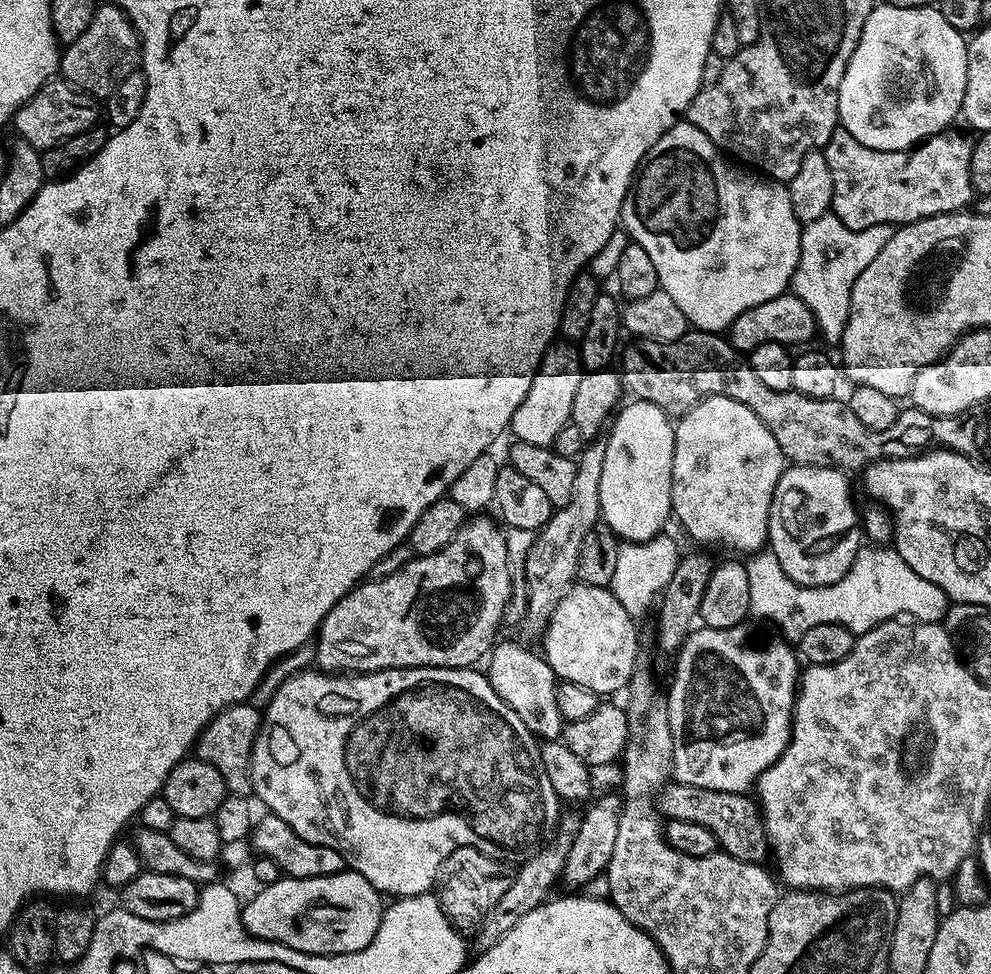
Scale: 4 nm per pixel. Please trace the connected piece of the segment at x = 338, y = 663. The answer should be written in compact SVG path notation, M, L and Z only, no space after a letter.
M476 514L462 526L458 534L442 550L438 550L429 556L413 555L394 574L379 578L368 578L356 585L352 591L347 592L326 614L326 618L320 624L318 635L315 637L316 660L321 669L333 674L355 674L358 672L377 672L383 668L470 668L480 663L491 653L494 641L497 639L496 631L500 628L500 619L512 600L512 564L508 555L508 538L505 529L488 514Z

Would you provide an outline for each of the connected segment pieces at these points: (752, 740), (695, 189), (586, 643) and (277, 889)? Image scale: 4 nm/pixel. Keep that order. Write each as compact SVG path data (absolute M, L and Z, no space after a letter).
M747 623L732 628L697 627L675 653L676 673L668 688L666 707L673 735L672 771L677 784L747 793L792 739L792 708L802 675L797 649L779 635L767 636L748 627Z
M677 122L670 130L666 130L666 134L662 134L662 138L658 138L658 142L654 142L654 146L650 146L650 150L645 154L643 162L636 169L634 183L624 199L622 228L634 243L642 246L646 254L650 254L650 262L654 262L654 270L658 270L660 288L666 294L670 294L670 298L674 298L674 303L682 309L682 314L686 314L689 325L701 332L723 333L734 322L734 318L750 310L750 306L758 306L758 302L770 302L770 298L782 295L791 285L792 275L800 257L802 225L794 214L794 202L790 202L787 183L767 179L733 162L714 146L714 142L710 142L706 134L702 134L702 130L698 130L698 126L687 122Z
M577 583L568 589L548 618L543 631L544 648L542 655L554 670L557 681L566 684L586 686L586 690L594 690L601 697L608 698L611 692L627 689L631 676L638 668L636 663L636 624L630 614L626 614L622 602L611 590L611 587L599 588L589 584Z
M351 870L336 872L333 876L315 876L314 878L298 878L290 876L281 878L273 884L263 885L260 893L252 901L243 905L240 917L244 929L259 940L273 940L279 944L290 946L294 950L302 950L315 956L333 956L334 954L350 954L362 950L374 938L380 925L382 915L381 893L362 874Z

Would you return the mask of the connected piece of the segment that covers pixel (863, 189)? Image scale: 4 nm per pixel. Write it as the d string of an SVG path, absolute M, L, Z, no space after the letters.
M837 126L834 134L830 134L830 142L826 142L822 150L834 182L831 215L850 226L850 230L866 230L883 224L912 224L927 216L967 209L974 200L970 178L974 140L971 135L963 136L952 131L929 136L916 147L903 152L887 152L862 146L854 134Z

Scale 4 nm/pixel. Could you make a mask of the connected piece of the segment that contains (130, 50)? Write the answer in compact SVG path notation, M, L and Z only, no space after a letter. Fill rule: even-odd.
M104 2L97 7L94 18L90 18L90 26L74 38L60 54L59 75L68 84L80 92L97 98L106 98L126 78L126 74L137 71L141 67L141 38L136 27L128 20L118 6Z

